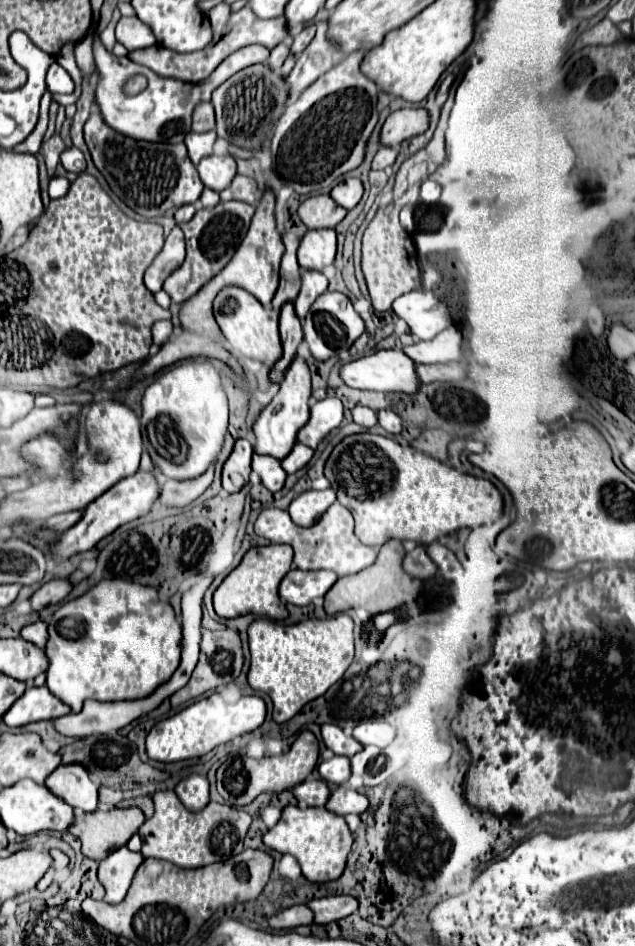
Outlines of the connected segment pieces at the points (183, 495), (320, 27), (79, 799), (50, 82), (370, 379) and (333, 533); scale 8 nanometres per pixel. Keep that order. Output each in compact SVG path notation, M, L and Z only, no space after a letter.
M214 465L198 479L190 479L190 481L166 479L160 485L160 497L156 505L166 505L166 507L190 505L194 499L198 499L206 491L206 487L212 483L212 477L214 477Z
M328 21L316 23L316 37L304 49L304 53L298 57L292 73L288 75L288 87L290 87L288 103L296 101L296 97L312 81L316 81L316 77L320 77L320 73L326 73L332 65L338 63L338 59L340 59L338 45L328 39L326 29L328 29Z
M60 765L44 783L56 797L78 811L94 811L98 803L98 787L90 781L82 765Z
M52 63L52 65L48 67L46 85L51 93L74 93L74 81L72 81L72 77L70 77L68 71L66 71L62 65L58 65L58 63Z
M384 349L376 351L372 355L360 357L356 361L344 363L340 369L340 377L348 387L354 389L370 389L370 391L396 391L396 393L406 393L414 395L420 387L418 375L416 375L416 363L400 349Z
M338 501L322 515L318 523L312 527L298 527L292 523L288 511L282 509L264 509L256 523L254 531L260 537L270 539L272 543L288 543L294 549L294 567L298 569L332 569L338 577L352 575L370 567L376 561L376 549L362 545L354 535L354 519L348 509L344 509Z

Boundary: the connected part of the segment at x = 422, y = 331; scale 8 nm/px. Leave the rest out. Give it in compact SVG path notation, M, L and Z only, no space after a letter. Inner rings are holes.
M422 257L420 272L424 291L412 291L398 297L392 305L392 311L410 325L414 337L426 341L444 327L452 325L452 317L448 307L436 295L440 273L426 257ZM438 319L442 319L442 323Z

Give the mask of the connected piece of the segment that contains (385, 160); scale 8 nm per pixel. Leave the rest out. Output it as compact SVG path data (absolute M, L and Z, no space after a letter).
M380 147L378 153L374 155L374 161L372 161L372 169L388 169L394 161L396 161L396 155L398 155L398 149L396 147Z

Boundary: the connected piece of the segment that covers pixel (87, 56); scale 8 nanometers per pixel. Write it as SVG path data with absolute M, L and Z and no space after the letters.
M90 35L84 37L76 47L76 65L80 69L82 75L90 75L96 71L96 63L94 63L94 57L92 57L92 39Z

